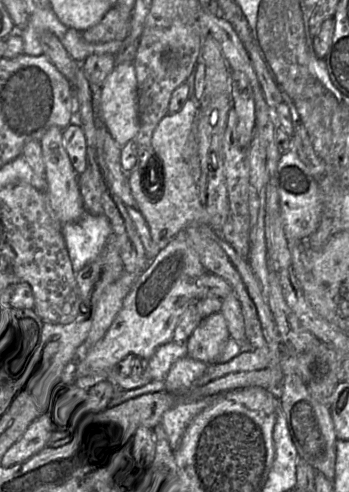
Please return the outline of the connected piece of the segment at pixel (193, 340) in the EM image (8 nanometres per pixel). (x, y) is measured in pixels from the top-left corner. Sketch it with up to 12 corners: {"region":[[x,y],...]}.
{"region":[[223,315],[201,320],[186,355],[212,364],[229,338]]}

